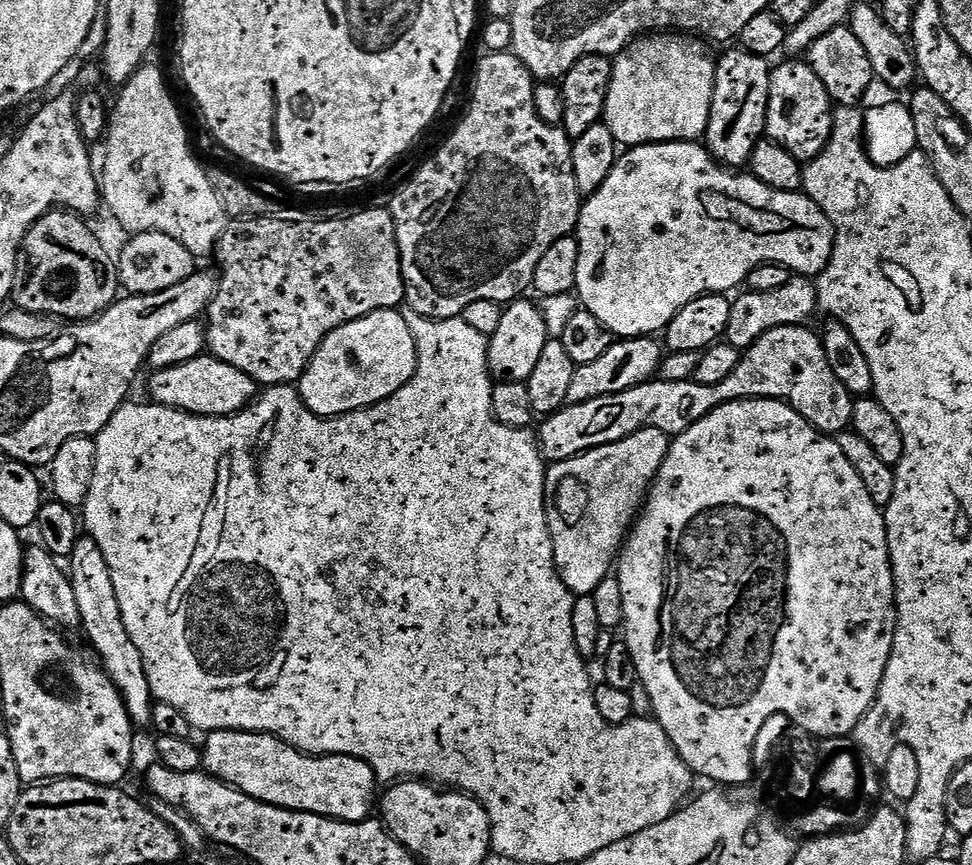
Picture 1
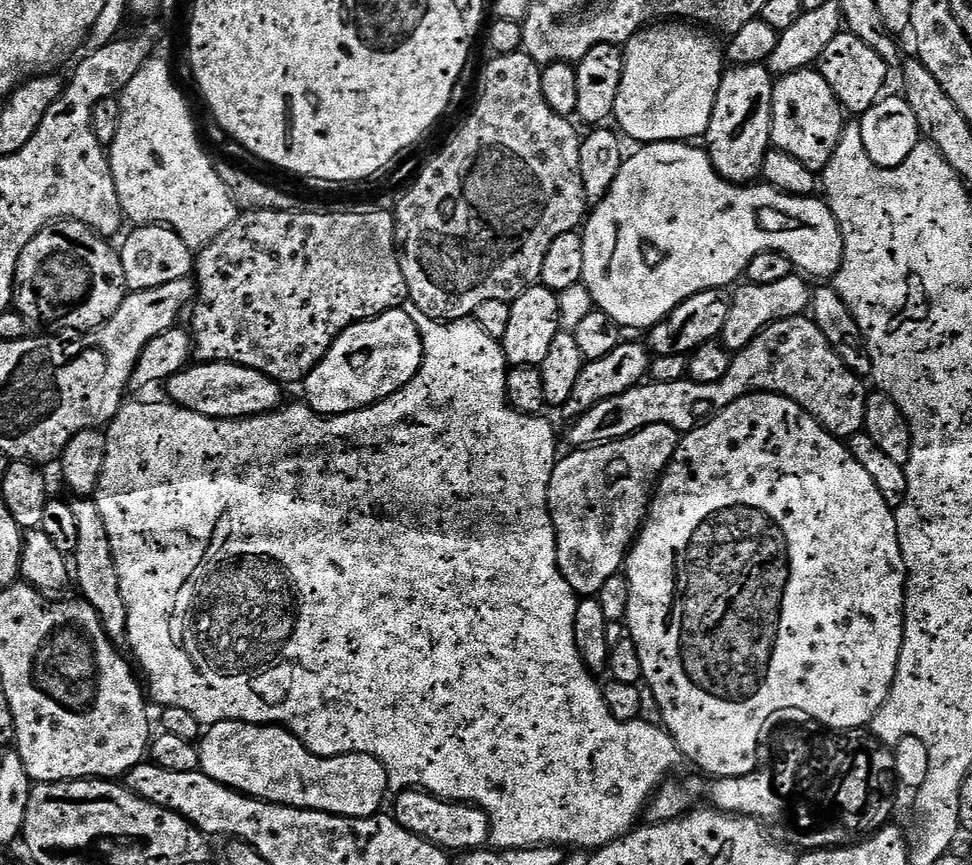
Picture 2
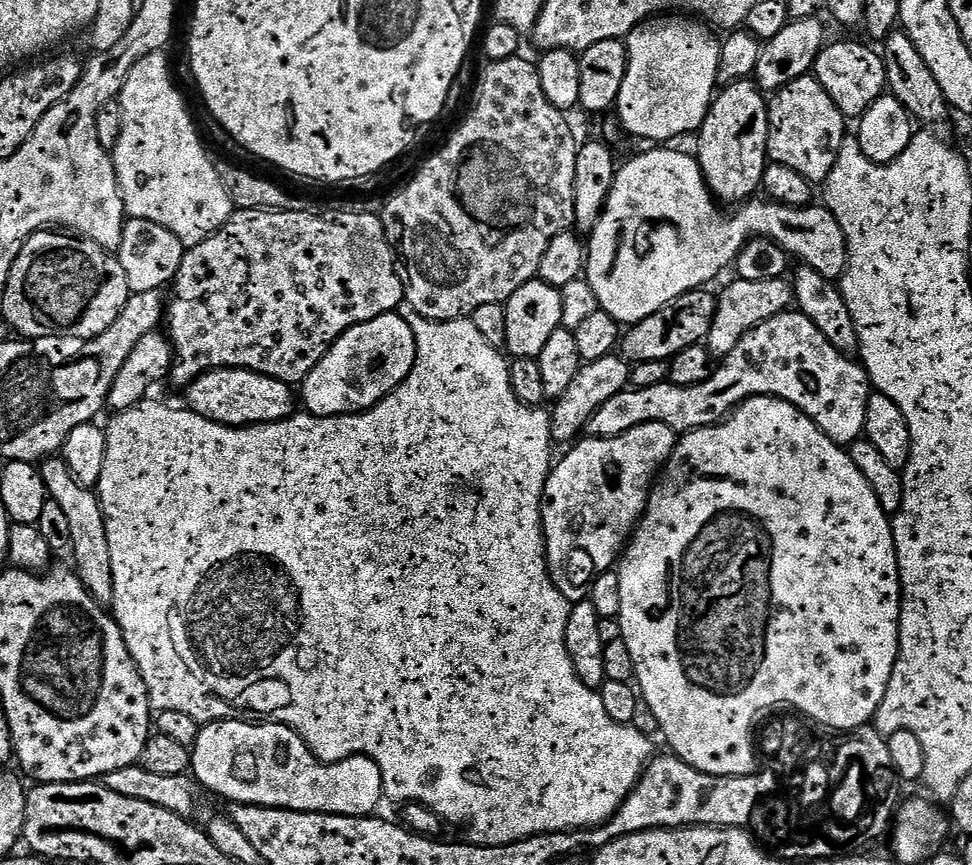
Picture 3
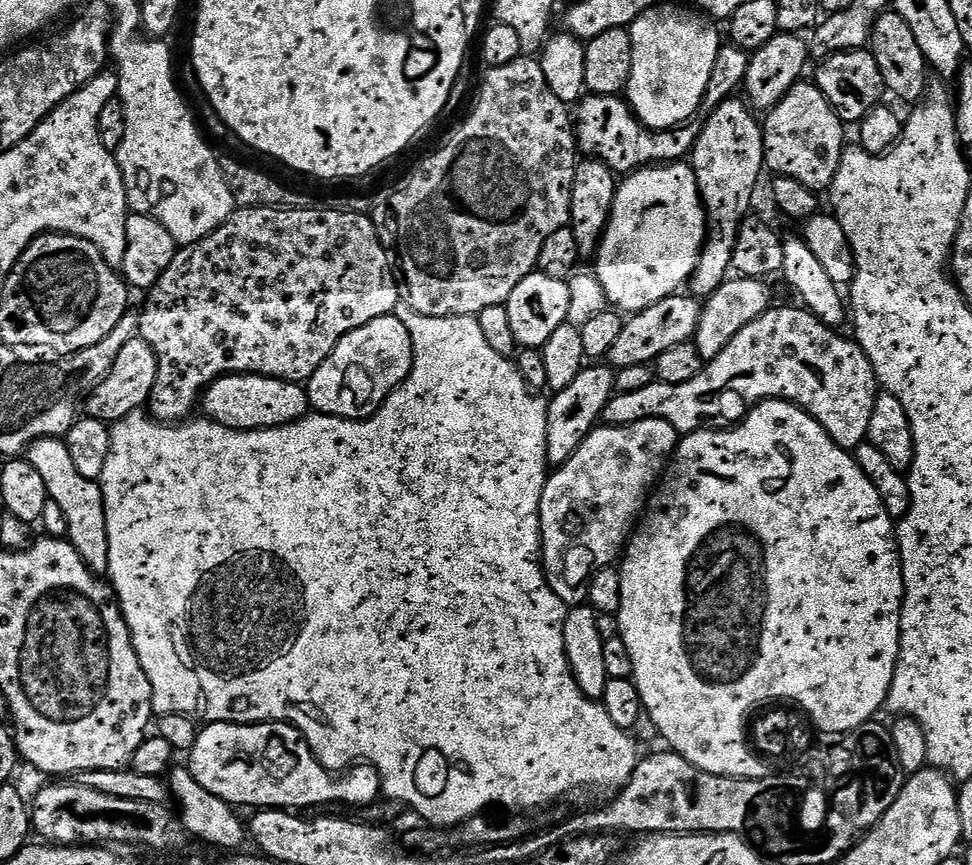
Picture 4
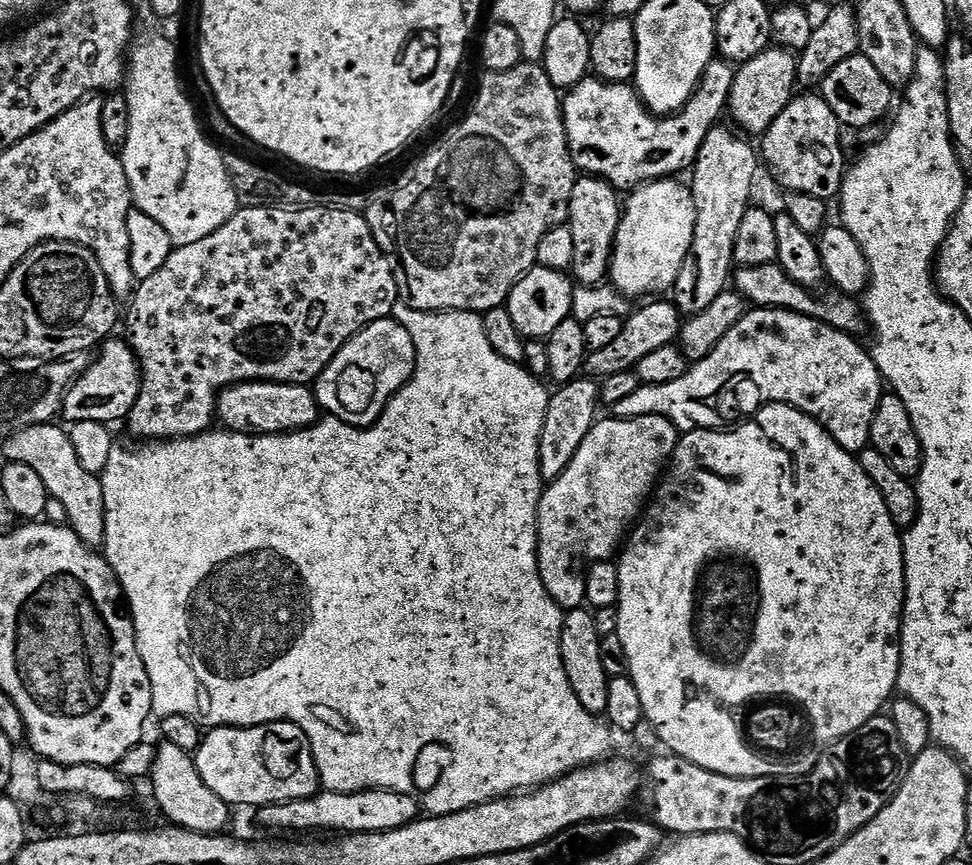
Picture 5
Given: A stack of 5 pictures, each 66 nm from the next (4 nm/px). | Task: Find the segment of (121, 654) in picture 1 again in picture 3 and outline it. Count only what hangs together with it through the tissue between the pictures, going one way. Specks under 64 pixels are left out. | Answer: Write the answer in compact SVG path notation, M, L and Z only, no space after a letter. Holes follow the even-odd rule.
M48 458L39 465L40 472L48 487L48 495L62 506L66 518L70 521L70 538L72 546L70 556L76 559L74 571L80 580L90 590L90 594L101 604L108 606L112 603L114 594L114 566L110 562L110 538L106 534L104 512L100 509L99 495L93 489L84 487L72 477L71 470L64 464L63 459Z

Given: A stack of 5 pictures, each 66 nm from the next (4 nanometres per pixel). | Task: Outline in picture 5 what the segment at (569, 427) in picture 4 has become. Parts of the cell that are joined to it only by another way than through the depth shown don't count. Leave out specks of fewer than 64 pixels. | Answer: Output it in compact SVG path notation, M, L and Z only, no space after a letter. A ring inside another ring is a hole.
M577 378L569 384L559 385L555 391L548 398L546 422L542 422L542 438L538 446L538 466L545 482L558 479L566 466L574 462L578 446L582 446L582 442L586 441L586 434L590 434L592 425L597 423L596 408L601 407L600 384L595 379Z

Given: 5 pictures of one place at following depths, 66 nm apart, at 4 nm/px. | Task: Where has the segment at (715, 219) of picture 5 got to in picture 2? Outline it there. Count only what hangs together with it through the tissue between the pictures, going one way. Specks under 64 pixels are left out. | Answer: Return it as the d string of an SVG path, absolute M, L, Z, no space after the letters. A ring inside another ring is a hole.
M764 64L729 67L720 80L710 126L702 140L716 173L732 184L748 186L760 176L772 143L773 83L774 77Z

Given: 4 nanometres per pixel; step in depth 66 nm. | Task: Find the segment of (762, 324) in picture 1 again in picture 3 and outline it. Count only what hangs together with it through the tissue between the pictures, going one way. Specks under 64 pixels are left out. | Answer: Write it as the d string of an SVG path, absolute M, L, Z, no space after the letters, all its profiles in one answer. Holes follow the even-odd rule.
M736 278L733 281L733 284L725 286L724 293L719 293L716 317L706 339L708 349L716 358L728 356L730 350L734 350L734 346L738 346L738 342L742 342L742 338L754 330L754 326L789 311L794 304L791 279L770 278L767 282L746 282Z

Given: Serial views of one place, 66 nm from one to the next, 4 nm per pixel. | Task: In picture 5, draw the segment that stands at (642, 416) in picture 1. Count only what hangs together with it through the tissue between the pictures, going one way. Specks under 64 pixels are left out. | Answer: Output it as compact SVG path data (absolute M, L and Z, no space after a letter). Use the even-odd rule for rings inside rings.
M757 308L745 311L744 317L734 325L726 334L726 338L722 338L722 342L718 342L718 346L714 346L714 350L710 350L710 354L706 354L706 358L695 361L689 367L686 374L682 374L682 378L677 378L674 382L666 382L665 384L646 384L638 390L634 390L634 394L630 394L630 398L622 398L622 402L614 405L614 412L619 419L633 420L639 416L661 416L666 418L673 426L676 427L677 433L698 432L701 430L724 430L733 423L732 415L737 412L740 418L748 418L760 411L766 404L788 404L792 408L797 408L799 412L804 412L812 419L816 420L823 428L833 436L839 444L848 452L859 454L869 447L872 439L872 423L874 422L874 414L878 410L878 402L880 397L885 395L886 385L881 377L878 366L872 360L872 353L867 347L860 345L861 341L855 336L848 336L845 332L839 332L837 328L831 328L830 325L822 323L821 320L814 320L811 316L804 316L800 312L788 312L784 308Z

